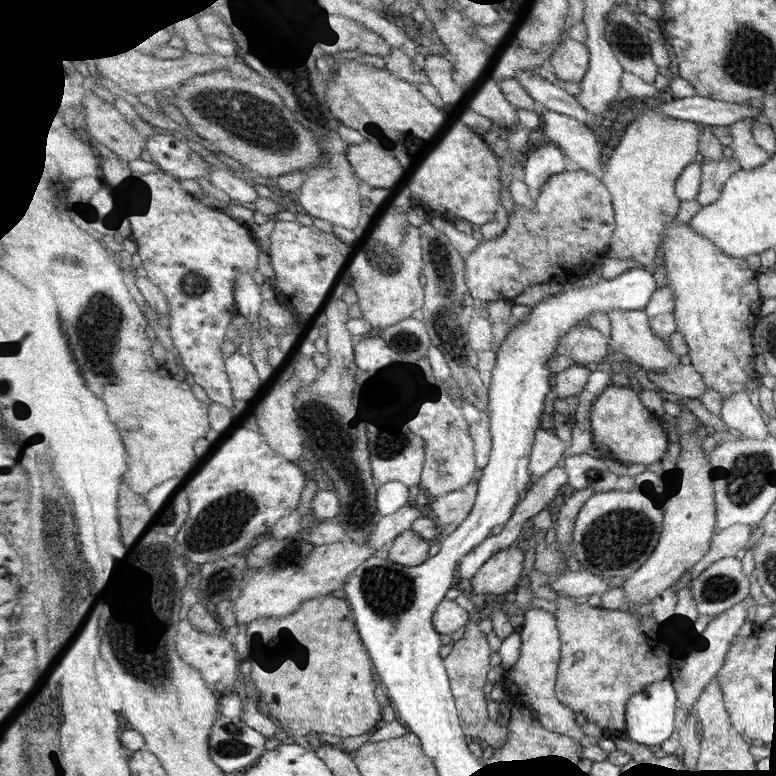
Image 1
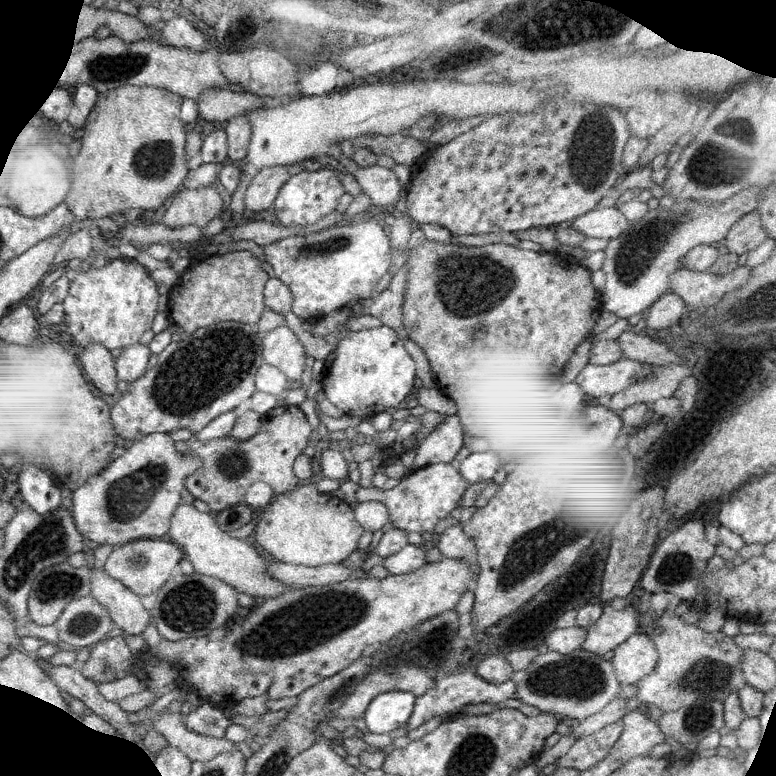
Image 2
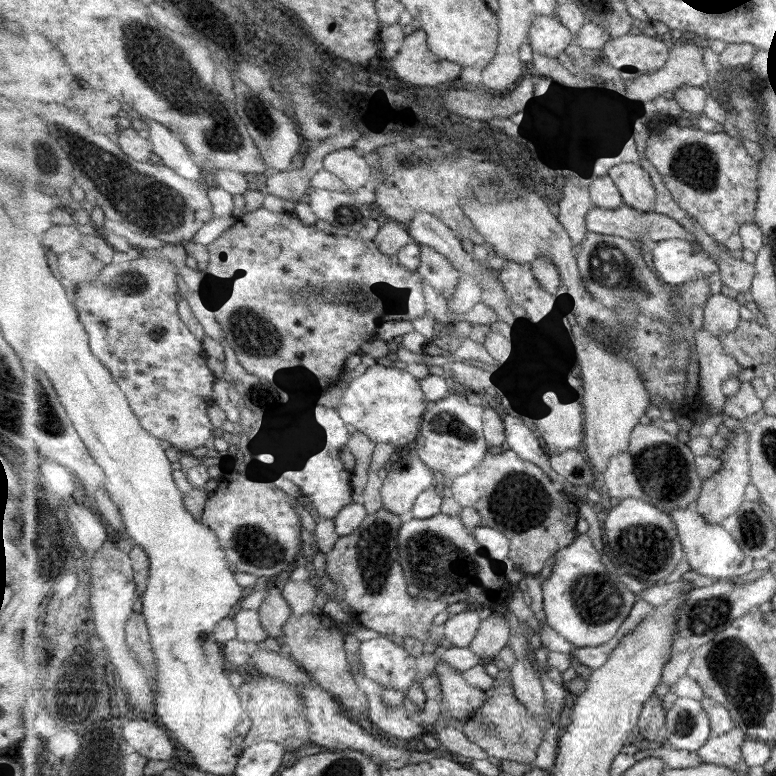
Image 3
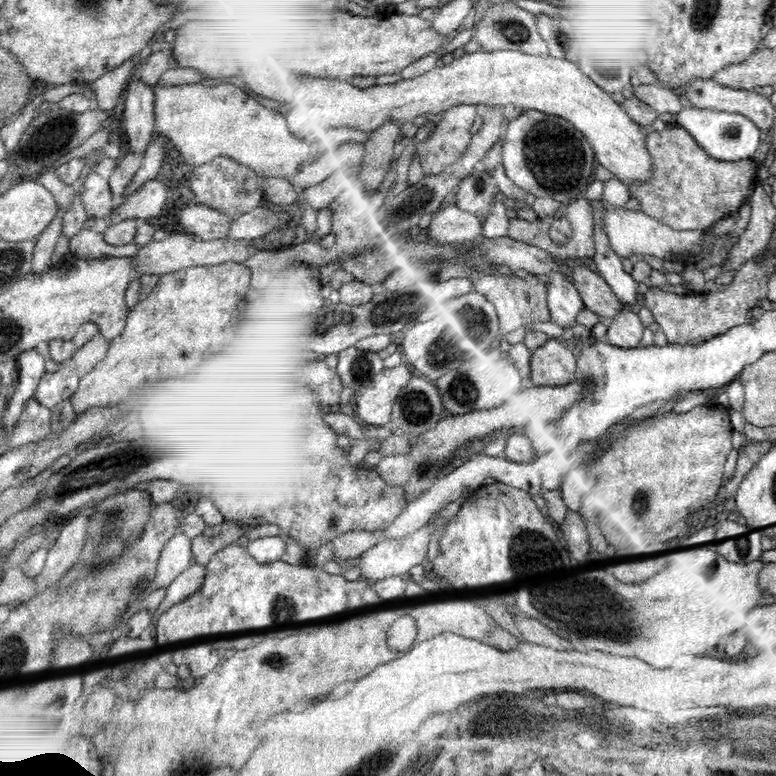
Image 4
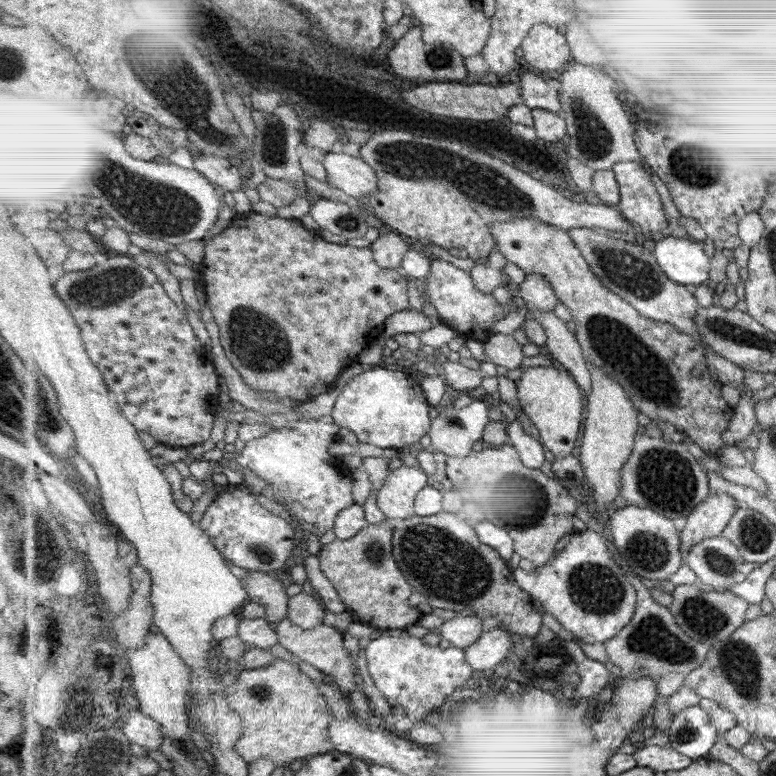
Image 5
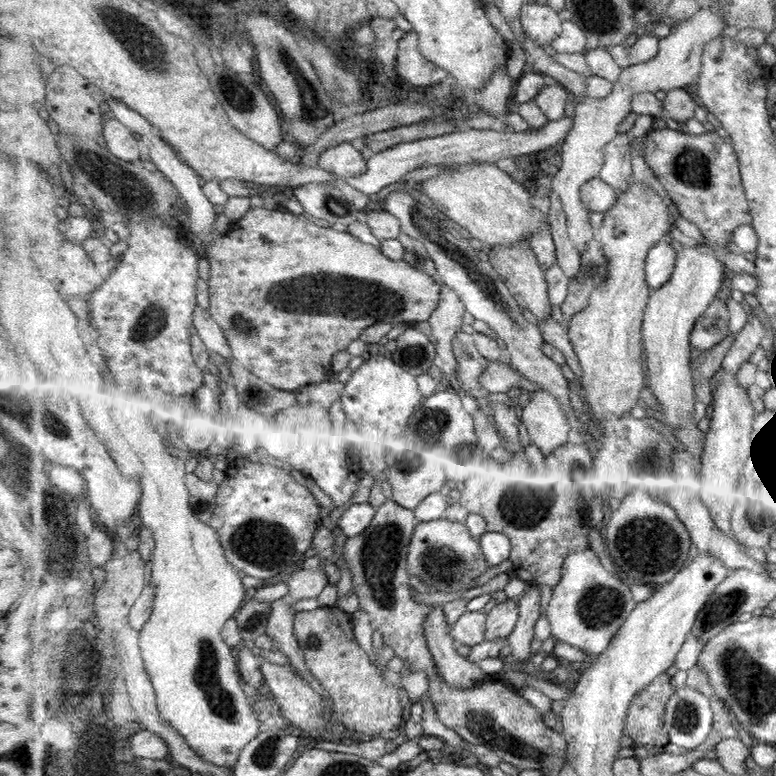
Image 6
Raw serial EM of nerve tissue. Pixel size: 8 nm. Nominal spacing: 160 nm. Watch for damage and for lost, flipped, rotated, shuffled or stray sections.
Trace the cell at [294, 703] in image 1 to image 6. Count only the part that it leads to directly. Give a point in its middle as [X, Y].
[364, 705]

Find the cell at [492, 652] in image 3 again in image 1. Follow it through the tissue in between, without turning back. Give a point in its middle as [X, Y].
[501, 575]

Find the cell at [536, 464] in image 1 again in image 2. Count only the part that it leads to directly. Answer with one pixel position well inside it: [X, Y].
[304, 527]

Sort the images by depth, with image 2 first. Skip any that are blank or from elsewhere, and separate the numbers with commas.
2, 5, 3, 6, 4, 1

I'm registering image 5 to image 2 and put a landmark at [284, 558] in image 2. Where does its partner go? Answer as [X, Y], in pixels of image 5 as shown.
[585, 417]

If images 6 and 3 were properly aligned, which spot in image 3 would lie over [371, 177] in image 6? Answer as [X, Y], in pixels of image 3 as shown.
[378, 178]

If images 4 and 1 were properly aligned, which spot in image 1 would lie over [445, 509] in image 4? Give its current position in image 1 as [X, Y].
[273, 432]

